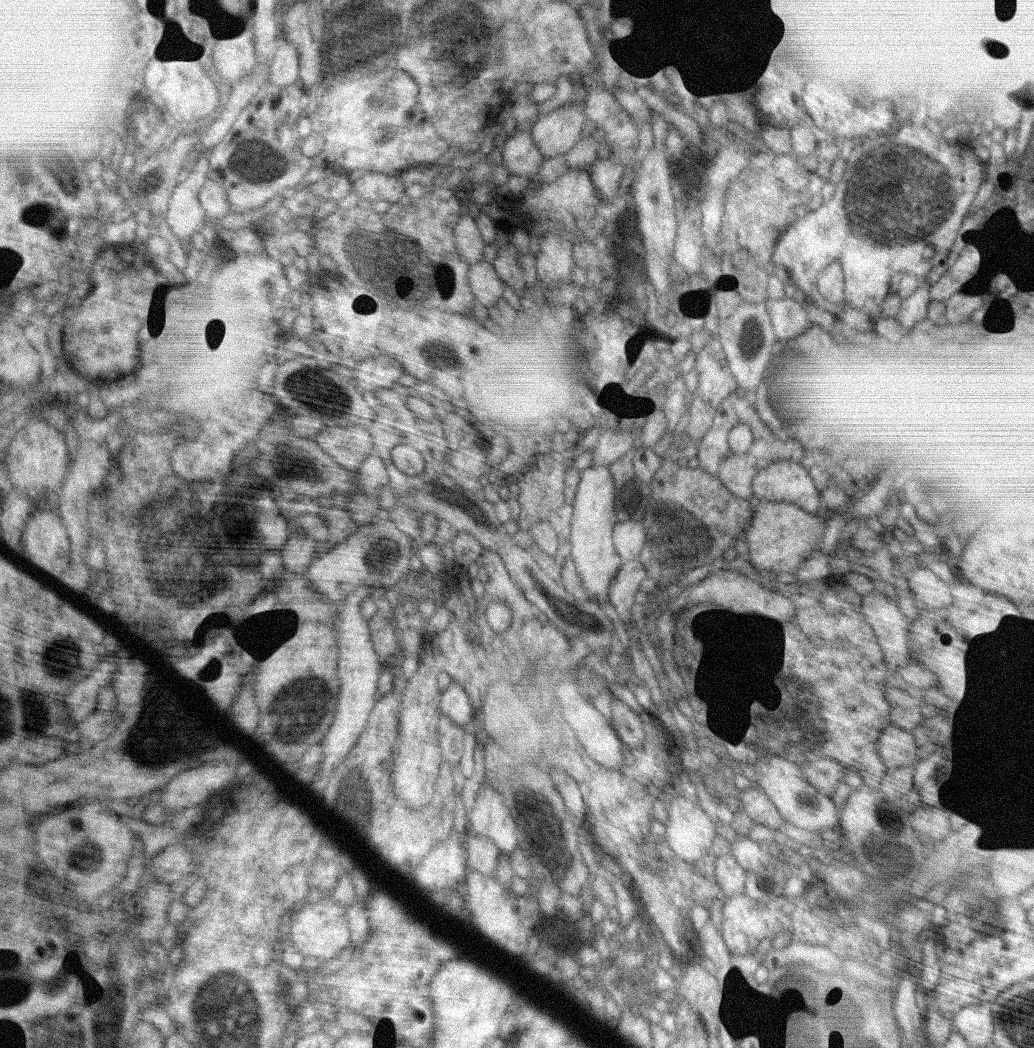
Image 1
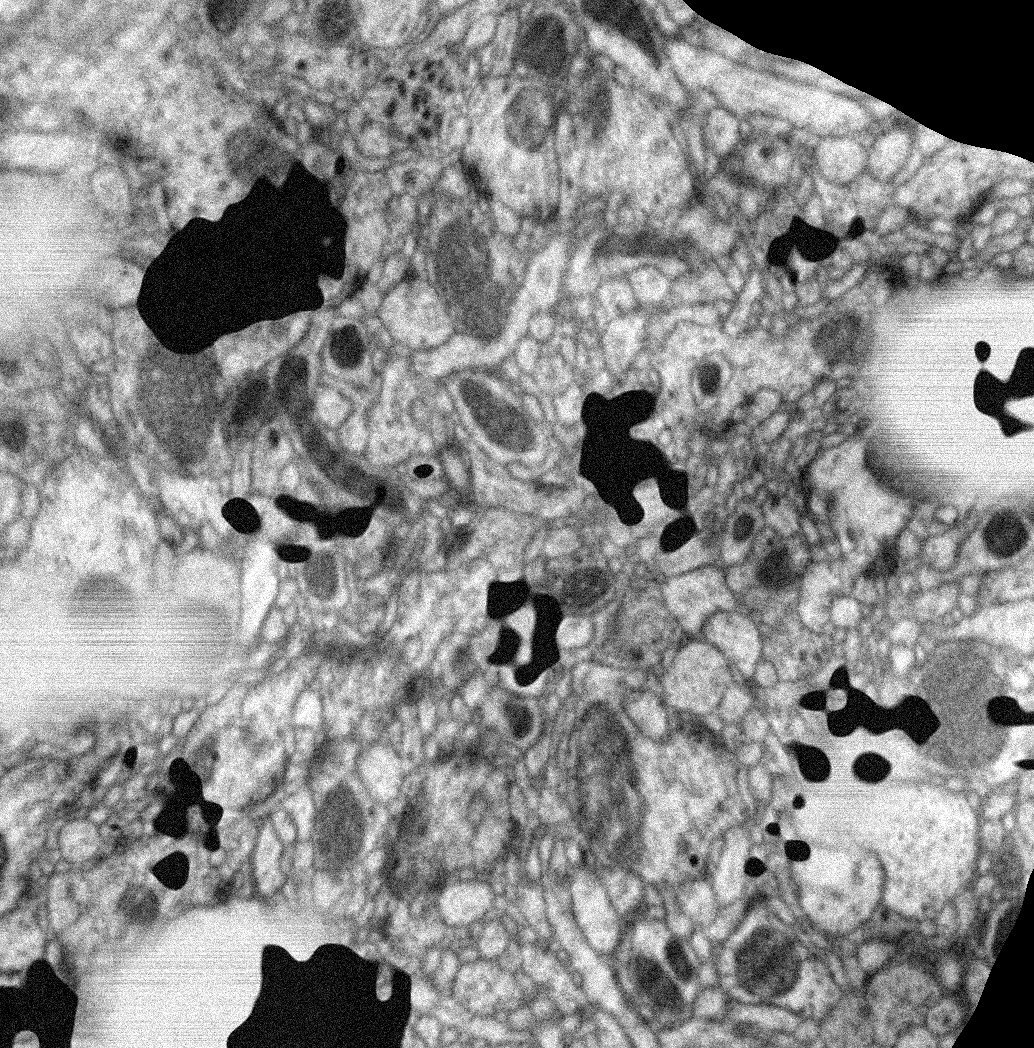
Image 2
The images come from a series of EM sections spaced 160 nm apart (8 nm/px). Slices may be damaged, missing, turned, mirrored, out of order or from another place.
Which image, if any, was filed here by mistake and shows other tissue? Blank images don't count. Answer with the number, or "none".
none

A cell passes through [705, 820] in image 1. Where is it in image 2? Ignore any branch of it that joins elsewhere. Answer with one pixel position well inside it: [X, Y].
[463, 904]

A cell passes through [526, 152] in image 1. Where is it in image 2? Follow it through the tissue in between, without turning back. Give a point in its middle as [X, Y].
[614, 299]

